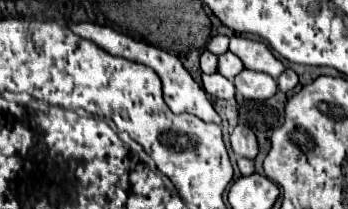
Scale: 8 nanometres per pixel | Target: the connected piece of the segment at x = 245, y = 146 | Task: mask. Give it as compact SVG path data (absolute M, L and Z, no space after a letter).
M237 125L231 133L231 149L237 157L247 157L247 159L255 159L257 157L257 139L255 133L245 127L245 125Z

